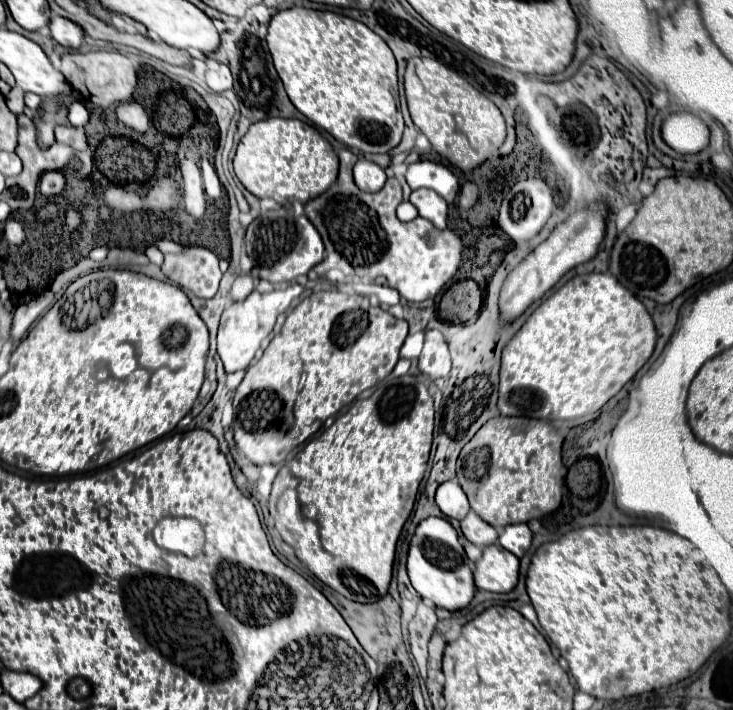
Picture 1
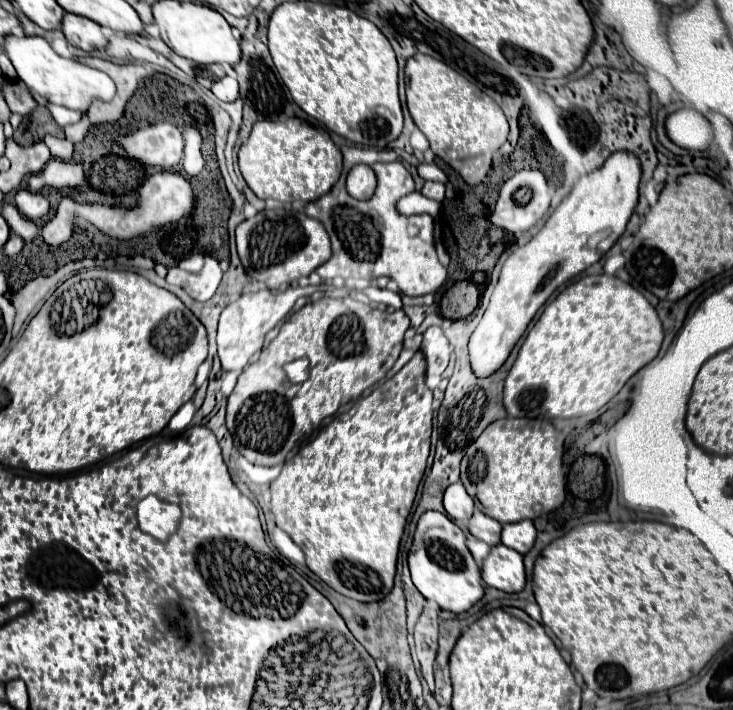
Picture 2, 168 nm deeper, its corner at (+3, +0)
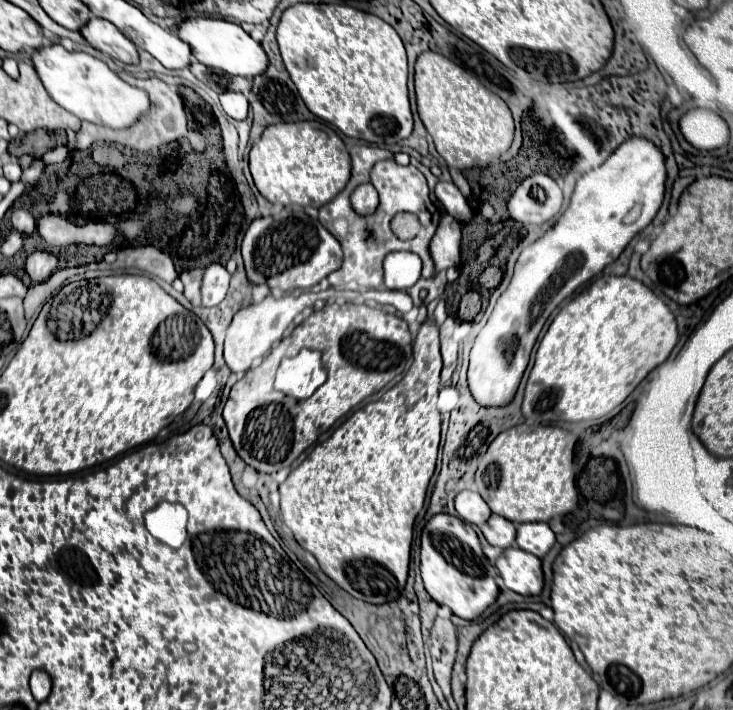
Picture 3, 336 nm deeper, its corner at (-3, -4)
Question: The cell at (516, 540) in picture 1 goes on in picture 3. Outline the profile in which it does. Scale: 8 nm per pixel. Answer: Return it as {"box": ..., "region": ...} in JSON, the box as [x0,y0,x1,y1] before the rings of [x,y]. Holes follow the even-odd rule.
{"box":[516,522,556,558],"region":[[[546,522],[520,524],[516,528],[516,544],[538,558],[544,558],[554,542],[556,542],[556,536]]]}

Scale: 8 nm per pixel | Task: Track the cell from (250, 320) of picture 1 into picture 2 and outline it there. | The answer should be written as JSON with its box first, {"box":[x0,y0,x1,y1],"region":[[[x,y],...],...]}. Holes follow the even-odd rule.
{"box":[218,286,322,372],"region":[[[288,286],[288,290],[272,294],[270,290],[258,290],[250,294],[242,294],[236,302],[228,304],[218,322],[218,356],[222,362],[222,370],[236,370],[242,372],[250,358],[262,348],[264,336],[268,330],[272,330],[294,306],[294,302],[300,296],[312,296],[316,290],[322,290],[322,286]]]}

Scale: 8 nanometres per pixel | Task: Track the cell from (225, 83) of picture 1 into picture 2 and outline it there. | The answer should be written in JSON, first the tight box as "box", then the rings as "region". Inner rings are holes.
{"box":[210,76,238,102],"region":[[[228,76],[216,80],[210,90],[214,92],[216,98],[220,98],[224,102],[232,102],[238,96],[238,84],[236,84],[236,80],[230,80]]]}

